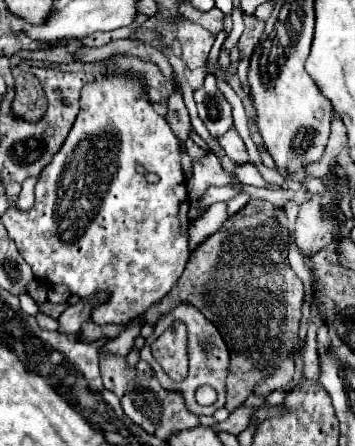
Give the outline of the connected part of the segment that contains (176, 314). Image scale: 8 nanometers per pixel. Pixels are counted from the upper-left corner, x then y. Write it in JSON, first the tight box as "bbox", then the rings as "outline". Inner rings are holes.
{"bbox":[139,304,229,416],"outline":[[[181,304],[181,306],[177,306],[177,308],[173,308],[173,310],[171,310],[171,312],[169,312],[169,314],[165,314],[165,316],[163,316],[163,318],[161,318],[161,320],[159,320],[159,322],[157,322],[157,324],[155,324],[155,332],[153,332],[153,338],[147,338],[147,340],[145,340],[145,346],[143,346],[143,348],[141,348],[141,350],[139,350],[139,358],[141,358],[141,360],[147,360],[147,362],[149,362],[149,364],[151,364],[151,368],[153,368],[153,370],[155,370],[155,376],[157,376],[157,380],[159,380],[159,384],[161,384],[161,386],[163,386],[163,388],[169,388],[169,390],[171,390],[171,392],[181,392],[181,396],[183,396],[183,398],[185,398],[185,404],[187,404],[187,408],[189,408],[189,410],[191,410],[191,412],[193,412],[193,414],[207,414],[207,416],[211,416],[211,414],[213,414],[213,410],[215,410],[215,408],[221,408],[221,406],[223,406],[223,404],[225,404],[225,376],[227,376],[227,368],[229,368],[229,350],[227,350],[227,346],[225,346],[225,342],[223,342],[223,338],[221,338],[221,334],[219,334],[219,330],[217,330],[217,328],[215,328],[215,326],[213,326],[213,324],[211,324],[211,322],[209,322],[209,320],[207,320],[207,318],[205,318],[205,316],[203,316],[203,314],[201,314],[201,312],[199,312],[199,310],[197,310],[197,308],[195,308],[195,306],[191,306],[191,304]],[[175,320],[179,320],[179,322],[183,322],[183,324],[185,324],[185,326],[187,326],[187,332],[189,332],[189,350],[191,350],[191,368],[189,368],[189,376],[187,376],[187,378],[185,378],[185,380],[183,380],[183,382],[171,382],[171,378],[169,378],[169,376],[167,376],[167,374],[165,374],[165,372],[163,372],[163,368],[161,368],[161,366],[159,366],[159,364],[157,364],[157,362],[155,362],[155,358],[153,358],[153,356],[151,356],[151,350],[149,350],[149,344],[151,344],[151,340],[153,340],[153,338],[155,338],[155,334],[157,334],[157,336],[161,336],[161,334],[163,334],[163,332],[165,332],[165,328],[169,328],[169,326],[171,326],[171,324],[173,324],[173,322],[175,322]],[[203,384],[207,384],[207,386],[211,386],[211,388],[215,388],[215,392],[217,392],[217,402],[215,402],[215,404],[211,404],[211,406],[199,406],[199,404],[197,404],[197,402],[195,402],[195,390],[197,390],[197,388],[199,388],[199,386],[203,386]]]}

